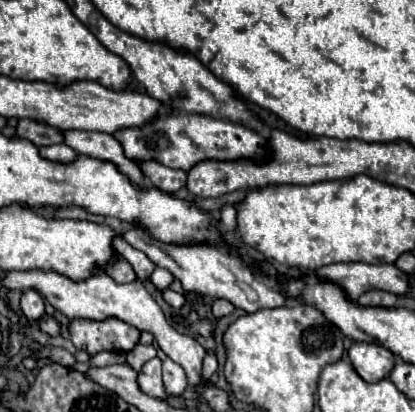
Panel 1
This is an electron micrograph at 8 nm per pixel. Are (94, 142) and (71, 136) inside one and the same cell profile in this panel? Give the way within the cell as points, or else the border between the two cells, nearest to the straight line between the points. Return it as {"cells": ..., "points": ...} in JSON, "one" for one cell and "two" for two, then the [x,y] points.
{"cells":"one","points":[[82,144]]}

